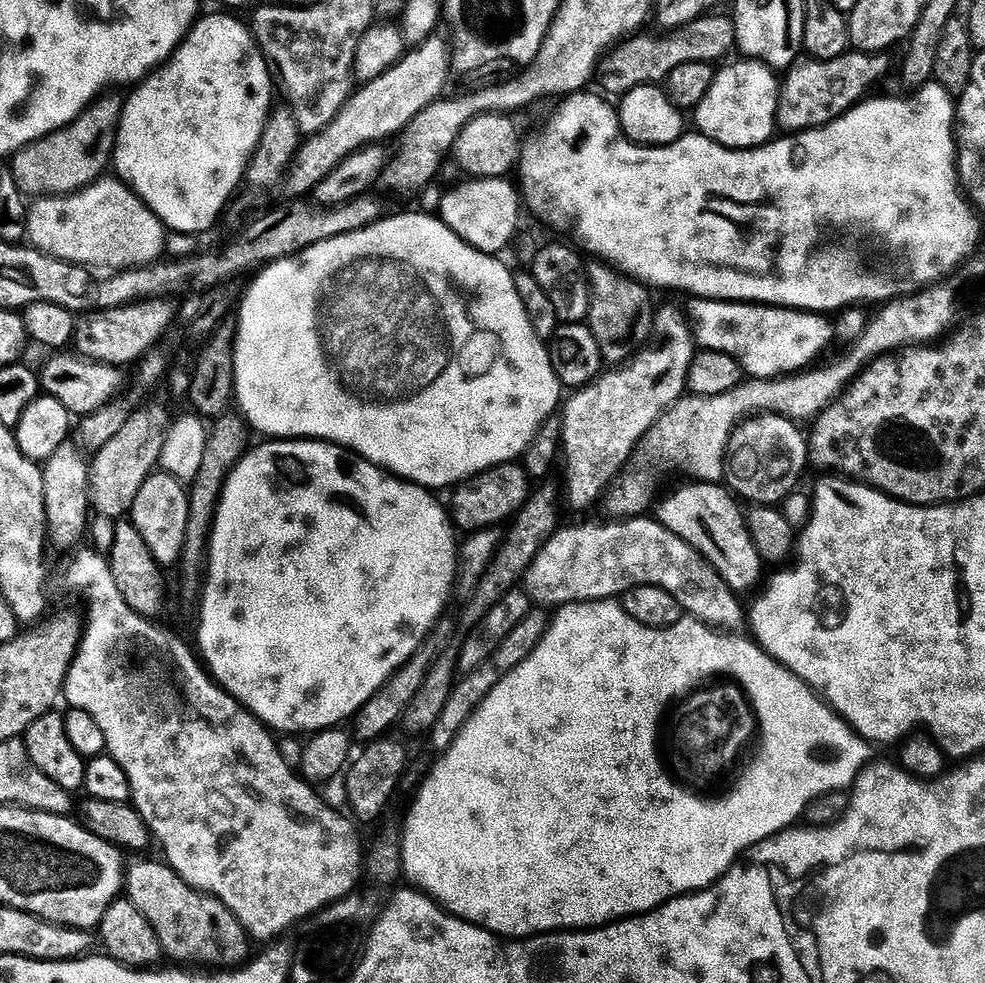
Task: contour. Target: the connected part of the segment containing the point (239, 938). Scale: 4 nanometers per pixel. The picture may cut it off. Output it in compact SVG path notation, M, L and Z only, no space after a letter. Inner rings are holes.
M144 860L126 870L126 896L153 927L163 951L176 962L197 960L197 965L212 966L212 956L224 952L227 958L236 948L250 948L250 937L230 909L212 895L188 885L167 863Z

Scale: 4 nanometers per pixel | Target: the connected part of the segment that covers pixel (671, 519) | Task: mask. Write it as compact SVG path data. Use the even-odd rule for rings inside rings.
M690 482L680 490L668 495L659 506L657 505L657 523L682 539L684 543L695 549L702 549L704 532L710 539L704 544L704 552L708 555L707 563L716 572L724 577L729 588L752 588L760 576L762 561L752 545L748 535L748 525L743 515L739 516L731 508L733 497L728 488L720 484L705 484L703 482ZM704 508L704 509L703 509Z

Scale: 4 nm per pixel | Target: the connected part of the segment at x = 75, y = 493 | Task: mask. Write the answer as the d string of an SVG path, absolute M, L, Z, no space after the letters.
M67 440L58 446L58 450L44 462L42 468L47 541L52 548L64 550L76 545L86 530L91 509L88 498L89 465L80 462L81 456L84 454L79 445Z

